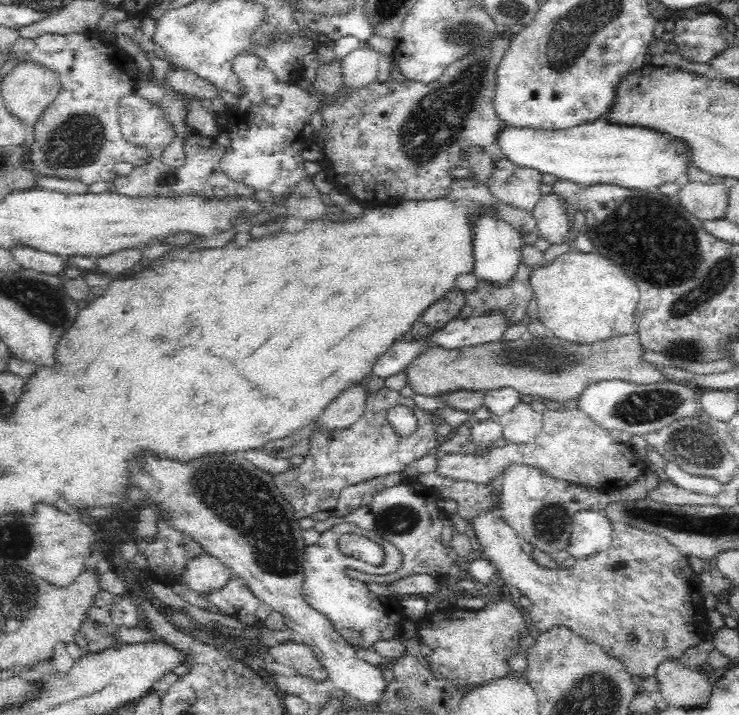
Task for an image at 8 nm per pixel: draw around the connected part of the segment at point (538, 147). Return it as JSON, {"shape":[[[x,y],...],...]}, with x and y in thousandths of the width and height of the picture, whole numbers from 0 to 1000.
{"shape":[[[806,166],[774,179],[717,179],[685,176],[671,187],[671,208],[678,218],[706,235],[724,235],[779,257],[835,257],[844,263],[874,266],[899,255],[917,252],[931,235],[931,214],[923,197],[880,179],[836,176]]]}

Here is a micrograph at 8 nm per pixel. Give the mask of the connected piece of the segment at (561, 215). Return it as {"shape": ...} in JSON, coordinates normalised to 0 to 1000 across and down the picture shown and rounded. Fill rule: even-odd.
{"shape":[[[744,270],[733,276],[721,291],[729,330],[742,336],[744,341],[760,341],[774,330],[763,285],[752,270]]]}

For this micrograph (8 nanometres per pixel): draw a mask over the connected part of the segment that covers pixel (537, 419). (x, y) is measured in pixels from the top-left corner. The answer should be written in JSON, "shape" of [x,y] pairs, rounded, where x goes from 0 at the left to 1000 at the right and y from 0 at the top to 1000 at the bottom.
{"shape":[[[701,564],[690,576],[673,585],[687,620],[713,621],[723,617],[735,596],[735,580],[720,573],[717,564]]]}

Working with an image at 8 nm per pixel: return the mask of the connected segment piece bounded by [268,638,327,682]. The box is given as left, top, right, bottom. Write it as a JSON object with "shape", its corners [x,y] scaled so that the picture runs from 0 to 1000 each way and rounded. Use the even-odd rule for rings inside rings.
{"shape":[[[402,892],[365,905],[363,920],[376,929],[399,936],[409,945],[424,948],[432,954],[442,950],[441,936],[426,912]]]}

